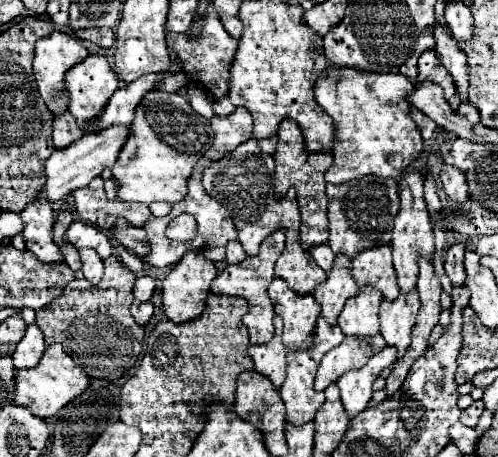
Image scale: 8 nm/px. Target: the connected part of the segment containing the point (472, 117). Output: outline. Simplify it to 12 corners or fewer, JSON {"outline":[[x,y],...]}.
{"outline":[[469,102],[459,104],[459,118],[479,122],[479,110]]}

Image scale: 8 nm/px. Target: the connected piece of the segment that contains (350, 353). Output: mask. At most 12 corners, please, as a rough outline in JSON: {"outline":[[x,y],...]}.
{"outline":[[345,336],[317,370],[315,390],[361,368],[373,354],[369,338]]}

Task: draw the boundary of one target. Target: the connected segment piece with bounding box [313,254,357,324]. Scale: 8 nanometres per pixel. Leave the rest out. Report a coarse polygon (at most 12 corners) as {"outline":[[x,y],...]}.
{"outline":[[337,254],[313,296],[329,324],[357,294],[351,258]]}

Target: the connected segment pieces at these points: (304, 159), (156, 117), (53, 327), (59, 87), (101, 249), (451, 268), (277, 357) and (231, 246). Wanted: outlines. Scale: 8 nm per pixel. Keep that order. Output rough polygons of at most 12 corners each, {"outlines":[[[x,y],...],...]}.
{"outlines":[[[295,120],[277,132],[275,194],[297,190],[301,246],[329,238],[325,172]],[[147,92],[113,164],[117,198],[169,202],[211,148],[209,120]],[[117,254],[97,286],[69,282],[37,312],[87,376],[119,380],[145,338]],[[55,30],[35,42],[33,74],[53,114],[67,110],[65,72],[89,50]],[[71,222],[65,238],[75,248],[95,249],[103,260],[113,252],[107,232]],[[463,244],[445,254],[445,274],[453,286],[465,284]],[[275,316],[273,338],[249,344],[255,370],[277,388],[283,384],[287,348]],[[237,240],[227,244],[227,262],[237,264],[247,258]]]}

